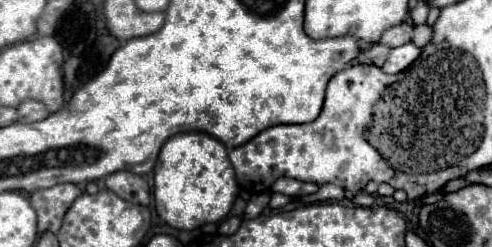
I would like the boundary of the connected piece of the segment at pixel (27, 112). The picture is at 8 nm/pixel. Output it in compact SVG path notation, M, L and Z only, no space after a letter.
M24 101L18 107L18 121L38 121L38 119L46 119L46 115L50 115L48 107L40 101Z

